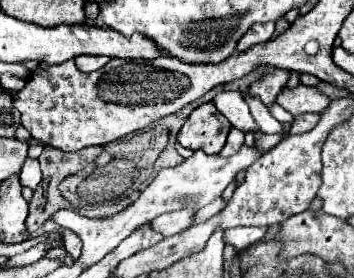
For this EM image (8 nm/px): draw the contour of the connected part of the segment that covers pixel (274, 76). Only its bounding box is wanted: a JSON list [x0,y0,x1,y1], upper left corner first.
[249,68,289,104]

